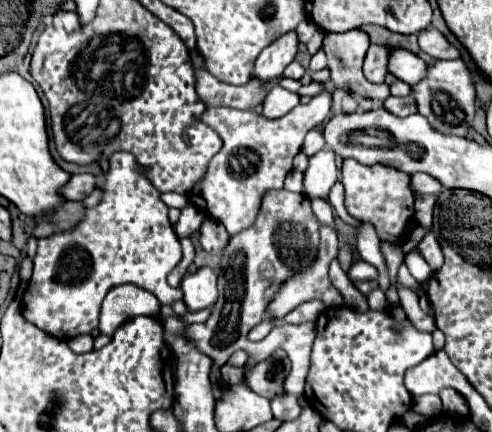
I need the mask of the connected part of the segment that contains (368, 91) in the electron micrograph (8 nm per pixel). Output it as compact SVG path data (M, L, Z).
M349 30L349 32L339 32L339 34L331 34L327 32L323 38L323 50L327 54L327 68L331 72L331 82L335 88L351 92L357 100L361 98L371 98L371 100L383 100L383 90L387 90L387 84L373 84L365 78L363 74L363 58L365 52L369 48L369 38L365 32L361 30Z

